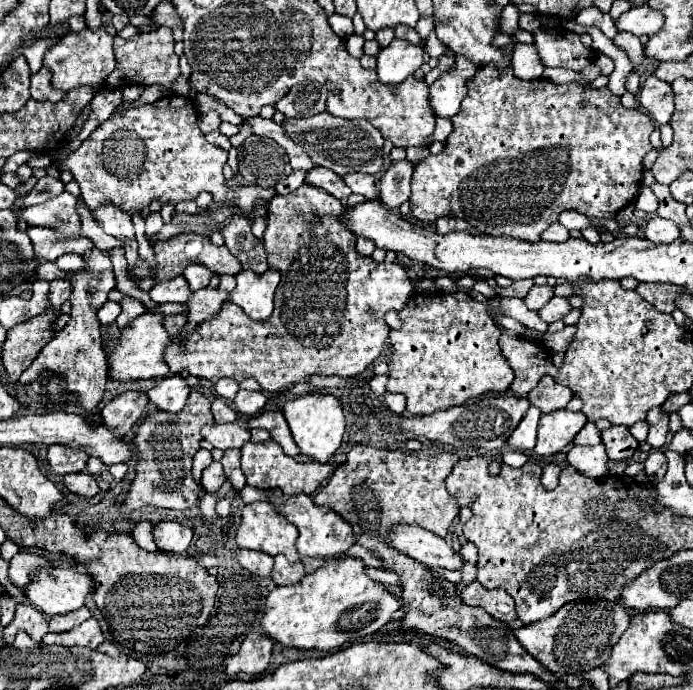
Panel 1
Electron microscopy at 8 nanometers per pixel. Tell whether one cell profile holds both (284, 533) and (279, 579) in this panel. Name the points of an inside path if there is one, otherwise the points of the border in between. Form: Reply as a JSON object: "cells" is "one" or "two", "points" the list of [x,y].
{"cells":"two","points":[[273,558],[276,555],[282,554],[288,561],[290,561],[290,563],[301,561]]}

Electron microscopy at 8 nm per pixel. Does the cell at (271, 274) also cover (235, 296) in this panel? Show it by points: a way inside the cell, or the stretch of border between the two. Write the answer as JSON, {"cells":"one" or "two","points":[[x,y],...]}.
{"cells":"one","points":[[263,282]]}

